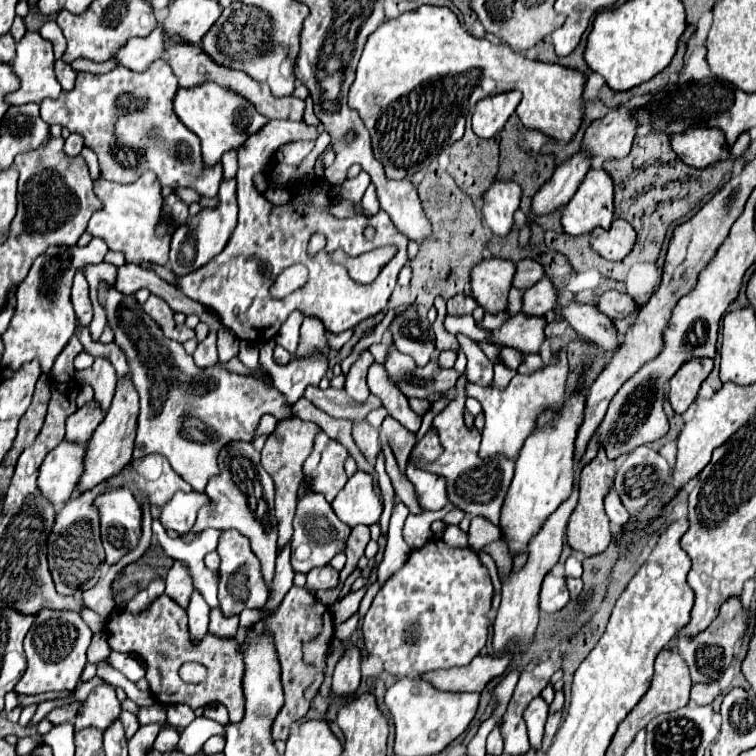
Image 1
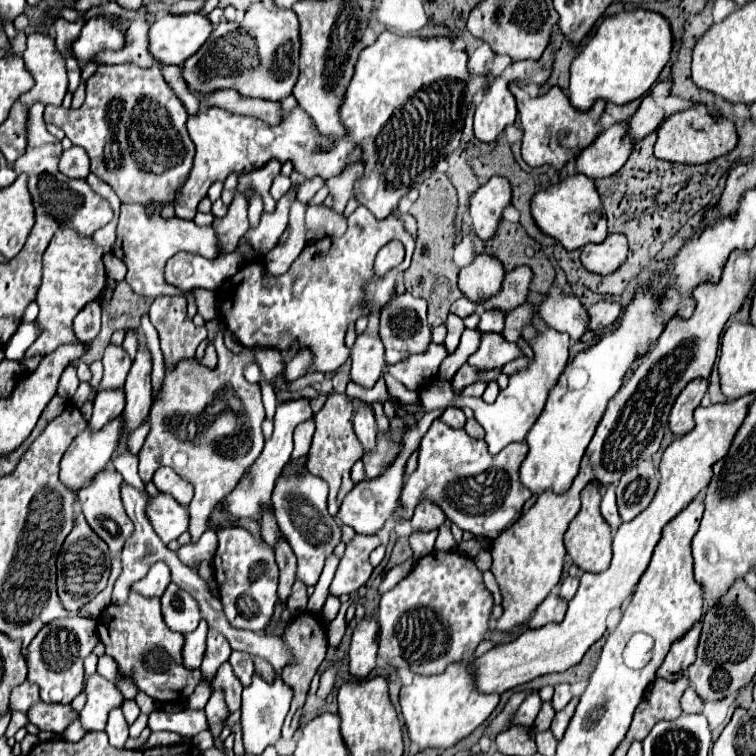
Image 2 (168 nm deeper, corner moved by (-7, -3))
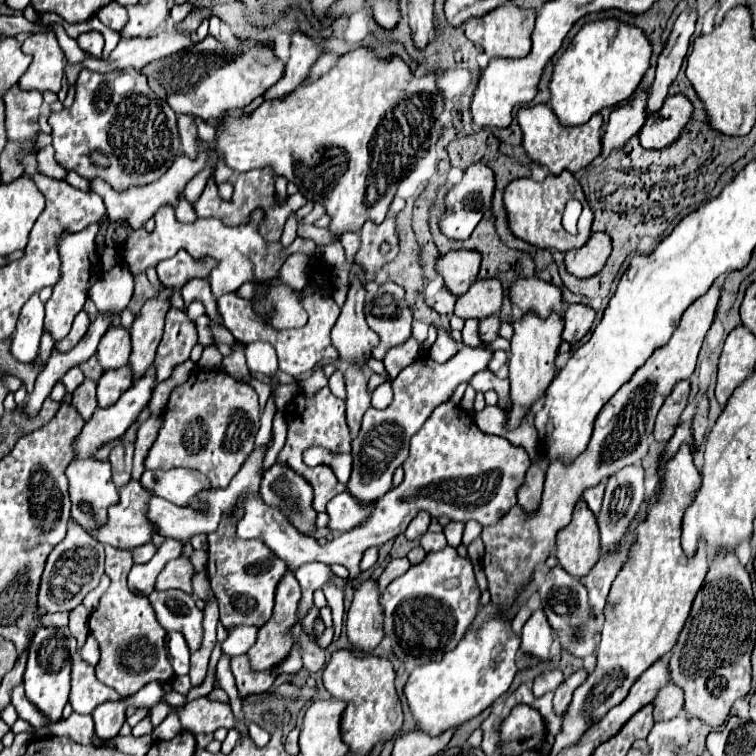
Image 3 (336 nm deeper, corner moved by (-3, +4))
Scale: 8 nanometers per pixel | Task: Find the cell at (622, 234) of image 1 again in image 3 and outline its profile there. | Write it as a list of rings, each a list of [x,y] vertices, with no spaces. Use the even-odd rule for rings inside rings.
[[[593,233],[581,249],[571,249],[565,253],[567,271],[581,279],[591,277],[603,269],[611,251],[611,237],[607,233]]]

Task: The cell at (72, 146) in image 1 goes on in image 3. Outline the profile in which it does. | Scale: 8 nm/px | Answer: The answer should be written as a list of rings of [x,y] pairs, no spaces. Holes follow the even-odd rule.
[[[49,145],[39,153],[39,169],[41,173],[47,173],[53,179],[65,179],[67,177],[67,169],[63,169],[63,165],[55,159],[55,149]]]

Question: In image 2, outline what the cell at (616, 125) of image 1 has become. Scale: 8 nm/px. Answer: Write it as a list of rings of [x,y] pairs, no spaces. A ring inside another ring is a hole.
[[[665,80],[665,82],[657,82],[653,90],[643,98],[639,110],[629,120],[629,132],[631,132],[629,138],[633,142],[639,142],[643,136],[657,130],[657,126],[663,122],[665,110],[657,104],[657,100],[669,96],[669,92],[671,92],[671,80]]]

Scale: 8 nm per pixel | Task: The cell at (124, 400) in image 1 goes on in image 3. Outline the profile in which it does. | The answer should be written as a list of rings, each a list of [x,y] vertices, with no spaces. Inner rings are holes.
[[[169,289],[161,291],[155,299],[147,301],[131,325],[131,345],[133,353],[129,357],[129,367],[133,369],[133,379],[141,379],[153,365],[155,349],[163,335],[163,313],[169,309]]]

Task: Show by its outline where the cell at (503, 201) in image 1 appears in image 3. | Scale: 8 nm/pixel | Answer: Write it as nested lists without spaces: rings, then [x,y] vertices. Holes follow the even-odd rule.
[[[471,165],[463,181],[445,197],[447,215],[441,219],[441,231],[451,239],[467,239],[491,207],[493,189],[495,175],[491,169],[487,165]]]

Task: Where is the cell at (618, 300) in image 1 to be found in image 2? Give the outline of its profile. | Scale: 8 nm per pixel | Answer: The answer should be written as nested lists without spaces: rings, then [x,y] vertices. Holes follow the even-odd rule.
[[[601,300],[593,306],[589,306],[587,312],[589,312],[589,326],[587,328],[595,332],[595,330],[603,330],[603,328],[611,326],[619,318],[621,304],[611,302],[611,300]]]

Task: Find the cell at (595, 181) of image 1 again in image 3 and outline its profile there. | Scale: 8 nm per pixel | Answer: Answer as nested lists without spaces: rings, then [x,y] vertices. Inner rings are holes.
[[[563,171],[561,175],[549,175],[545,181],[533,181],[533,179],[519,179],[513,181],[507,189],[505,189],[505,207],[507,207],[507,215],[509,215],[509,225],[511,231],[541,249],[557,249],[557,251],[569,251],[569,249],[579,249],[587,243],[587,239],[591,237],[591,223],[593,217],[589,217],[589,207],[587,207],[587,199],[583,195],[583,189],[579,185],[579,181],[575,179],[573,173]],[[569,199],[579,199],[585,205],[585,215],[579,221],[579,233],[571,235],[563,229],[561,223],[561,215],[565,211],[565,203]]]

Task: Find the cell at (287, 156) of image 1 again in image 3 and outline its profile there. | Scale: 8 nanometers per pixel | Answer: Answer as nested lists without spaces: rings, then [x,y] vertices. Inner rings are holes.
[[[291,213],[287,223],[285,223],[285,229],[283,229],[283,235],[281,235],[281,245],[283,247],[289,247],[297,237],[297,213]]]

